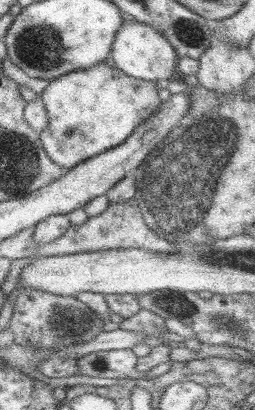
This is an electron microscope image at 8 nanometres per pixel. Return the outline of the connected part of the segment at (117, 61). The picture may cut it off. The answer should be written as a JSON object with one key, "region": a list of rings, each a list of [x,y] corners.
{"region":[[[125,21],[121,24],[111,43],[108,57],[111,58],[113,66],[123,74],[153,83],[156,80],[171,80],[178,60],[173,47],[165,37],[153,30],[153,27],[135,21]]]}

